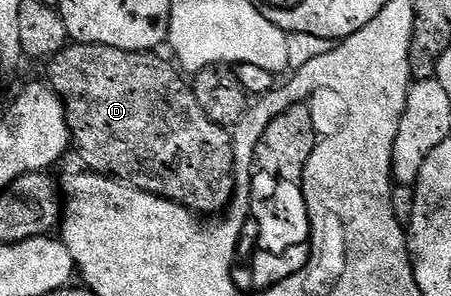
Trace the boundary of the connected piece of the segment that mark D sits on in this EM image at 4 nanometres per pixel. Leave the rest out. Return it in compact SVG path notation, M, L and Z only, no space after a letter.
M77 42L67 43L65 48L61 48L55 56L50 57L48 63L45 65L46 68L46 76L45 79L48 81L51 88L54 89L55 94L62 99L62 105L66 108L66 121L70 126L70 139L76 145L76 152L78 148L78 156L83 160L85 167L89 169L91 172L97 172L99 176L113 176L116 180L123 180L125 184L130 184L134 188L139 188L140 190L144 190L148 194L152 194L153 196L159 196L160 198L164 198L165 200L171 200L172 202L176 202L177 204L182 204L185 208L190 209L191 212L197 212L199 214L222 214L227 211L231 207L232 201L235 199L236 193L234 193L234 183L236 183L236 177L234 175L234 142L229 132L223 125L214 124L206 115L204 114L204 110L200 110L200 102L196 102L196 98L194 97L193 87L189 83L186 84L182 81L183 73L179 71L177 67L169 59L165 60L164 57L158 56L162 54L155 54L154 52L125 52L124 50L120 50L119 48L113 48L112 46L104 46L103 44L80 44Z

